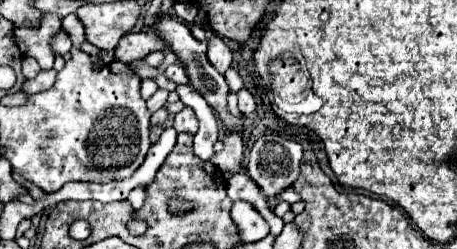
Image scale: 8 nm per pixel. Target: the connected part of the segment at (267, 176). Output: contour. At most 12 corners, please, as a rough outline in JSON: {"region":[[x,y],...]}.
{"region":[[264,134],[248,174],[276,198],[300,176],[302,146]]}

